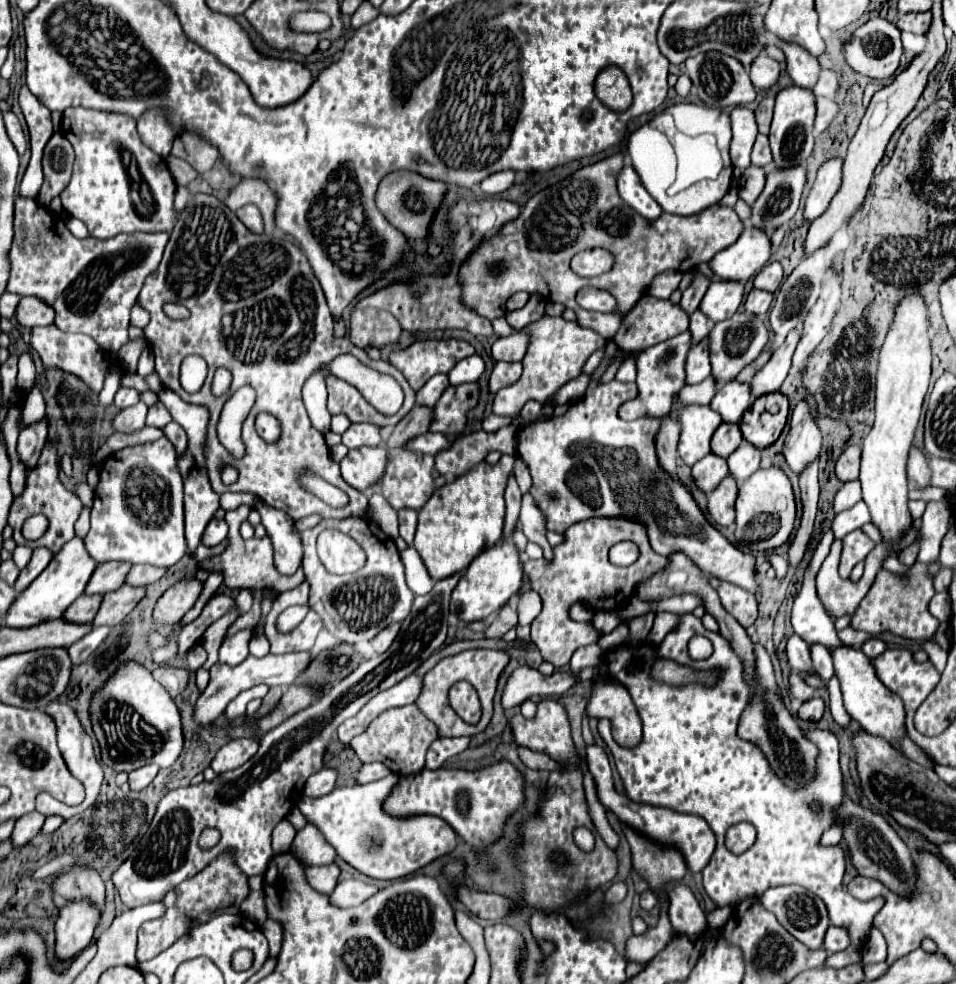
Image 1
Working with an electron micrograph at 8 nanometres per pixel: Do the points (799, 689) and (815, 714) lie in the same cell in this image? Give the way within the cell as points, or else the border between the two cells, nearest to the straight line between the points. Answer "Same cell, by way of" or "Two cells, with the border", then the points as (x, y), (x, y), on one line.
Two cells, with the border (799, 704), (808, 702), (809, 700), (811, 700), (811, 698), (814, 698), (818, 695)

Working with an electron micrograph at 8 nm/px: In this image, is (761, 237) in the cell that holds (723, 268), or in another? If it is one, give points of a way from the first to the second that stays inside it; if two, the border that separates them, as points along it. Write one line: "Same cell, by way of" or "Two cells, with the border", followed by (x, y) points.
Same cell, by way of (732, 268)

